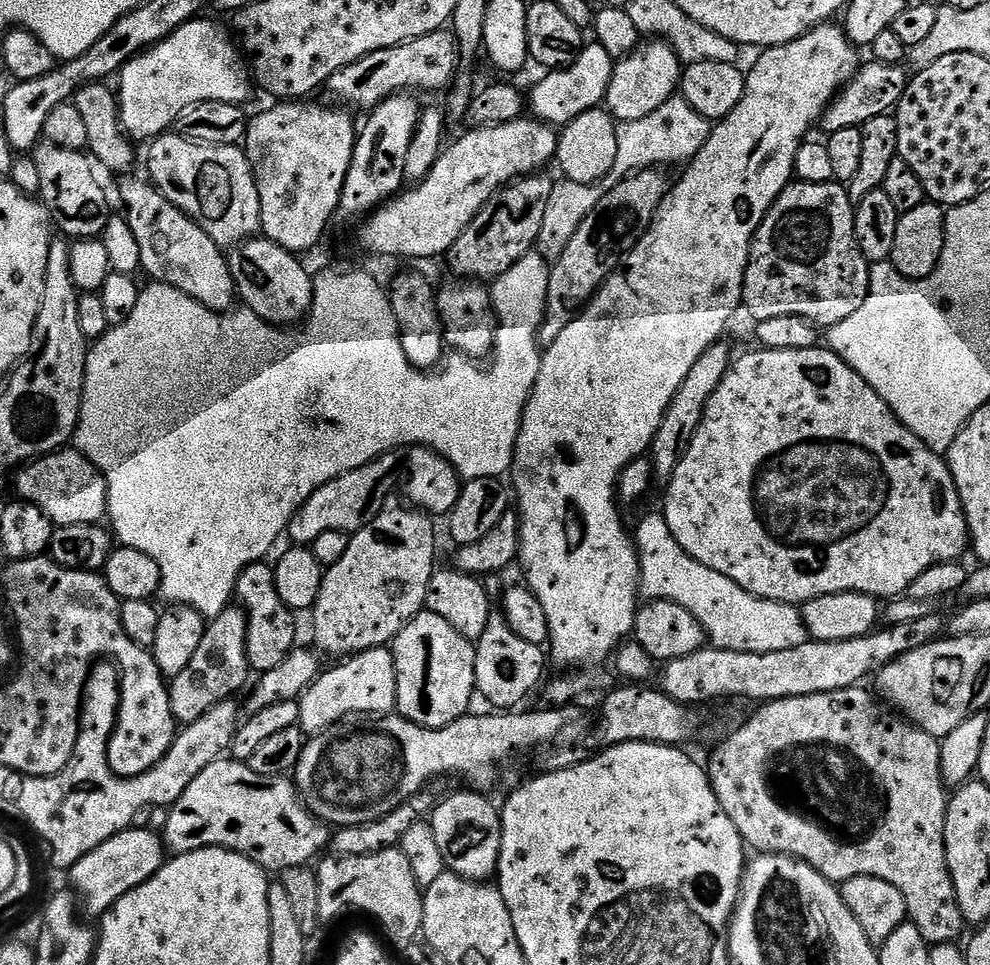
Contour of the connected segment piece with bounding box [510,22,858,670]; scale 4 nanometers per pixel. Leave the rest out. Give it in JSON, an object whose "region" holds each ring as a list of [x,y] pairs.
{"region":[[[825,22],[816,28],[811,28],[806,34],[794,38],[794,42],[765,48],[757,55],[760,57],[753,62],[752,69],[747,69],[744,77],[742,102],[738,102],[738,106],[734,106],[734,110],[730,110],[730,114],[726,114],[726,118],[713,127],[710,138],[706,138],[706,146],[702,146],[702,150],[698,150],[698,154],[693,160],[687,161],[680,181],[677,184],[675,181],[669,187],[668,192],[664,195],[664,201],[656,209],[656,216],[652,219],[652,225],[644,233],[644,237],[627,252],[622,266],[609,275],[595,296],[584,305],[583,312],[574,318],[574,322],[570,322],[570,326],[566,326],[566,330],[562,330],[562,334],[558,334],[558,338],[549,348],[543,349],[538,370],[538,382],[534,382],[534,390],[530,394],[528,405],[524,407],[524,417],[516,439],[516,453],[510,469],[510,477],[512,476],[510,484],[514,489],[515,499],[516,496],[520,499],[518,564],[519,567],[524,567],[524,576],[528,579],[525,580],[527,587],[532,589],[538,602],[542,602],[542,610],[546,610],[551,659],[565,664],[565,669],[588,670],[593,666],[600,666],[607,656],[609,659],[616,649],[633,635],[638,611],[636,596],[641,595],[640,558],[636,554],[636,541],[633,533],[629,529],[628,532],[624,529],[624,520],[620,517],[621,505],[618,503],[620,475],[626,466],[630,466],[630,462],[634,462],[651,449],[654,434],[658,434],[658,426],[662,426],[662,418],[666,414],[674,394],[678,394],[682,382],[686,382],[686,374],[690,374],[694,362],[698,362],[698,358],[702,358],[705,350],[723,337],[720,335],[727,330],[728,323],[731,322],[732,315],[736,312],[736,307],[738,309],[741,307],[744,299],[744,275],[748,265],[748,256],[752,252],[752,237],[756,235],[758,226],[766,218],[766,214],[774,206],[774,202],[780,197],[782,190],[786,190],[789,184],[793,183],[796,155],[802,141],[811,133],[808,131],[812,127],[814,129],[817,127],[820,117],[828,108],[832,97],[856,73],[858,67],[857,45],[849,40],[843,27],[836,25],[835,28],[834,25],[835,23]]]}

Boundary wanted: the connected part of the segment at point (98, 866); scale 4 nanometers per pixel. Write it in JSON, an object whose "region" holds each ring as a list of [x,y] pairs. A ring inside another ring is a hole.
{"region":[[[151,827],[127,828],[124,832],[114,834],[114,838],[102,842],[102,846],[98,846],[77,864],[72,865],[71,887],[82,901],[83,911],[87,915],[89,912],[90,915],[96,916],[95,918],[103,917],[105,912],[109,912],[116,905],[118,898],[142,886],[142,882],[150,879],[166,863],[166,845],[161,833],[152,831]]]}

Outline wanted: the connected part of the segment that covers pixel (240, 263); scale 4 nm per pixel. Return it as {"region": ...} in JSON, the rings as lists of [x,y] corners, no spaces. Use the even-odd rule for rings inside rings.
{"region":[[[253,238],[237,244],[227,253],[230,274],[236,283],[239,303],[245,304],[251,315],[262,318],[265,324],[296,324],[307,317],[312,308],[313,273],[304,269],[299,255],[287,252],[267,238]]]}

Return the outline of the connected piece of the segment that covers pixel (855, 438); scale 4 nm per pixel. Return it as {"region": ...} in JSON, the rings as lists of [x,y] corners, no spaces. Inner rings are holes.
{"region":[[[817,346],[810,350],[770,350],[766,348],[755,351],[748,352],[745,356],[737,355],[733,359],[732,367],[728,369],[726,378],[722,378],[722,386],[718,386],[718,390],[714,390],[714,394],[706,406],[706,414],[698,426],[698,434],[694,434],[694,442],[690,442],[678,470],[674,470],[672,480],[666,486],[668,497],[664,500],[662,515],[670,526],[670,534],[674,534],[678,546],[682,546],[682,550],[686,550],[686,554],[690,554],[695,560],[702,562],[702,566],[710,566],[710,570],[718,570],[718,574],[726,574],[726,578],[738,582],[738,586],[742,586],[742,590],[746,590],[750,594],[761,596],[767,600],[781,600],[784,604],[802,606],[807,600],[813,600],[826,594],[838,594],[839,592],[861,592],[867,596],[877,598],[899,598],[907,593],[910,582],[914,582],[914,578],[918,578],[918,574],[922,574],[922,570],[930,570],[930,566],[942,562],[959,561],[961,559],[960,555],[964,551],[966,553],[969,551],[970,537],[968,535],[966,514],[960,501],[960,491],[956,489],[952,471],[948,469],[947,459],[939,452],[931,452],[926,446],[926,442],[922,442],[922,438],[915,436],[892,413],[887,402],[837,352],[832,351],[827,346]]]}

